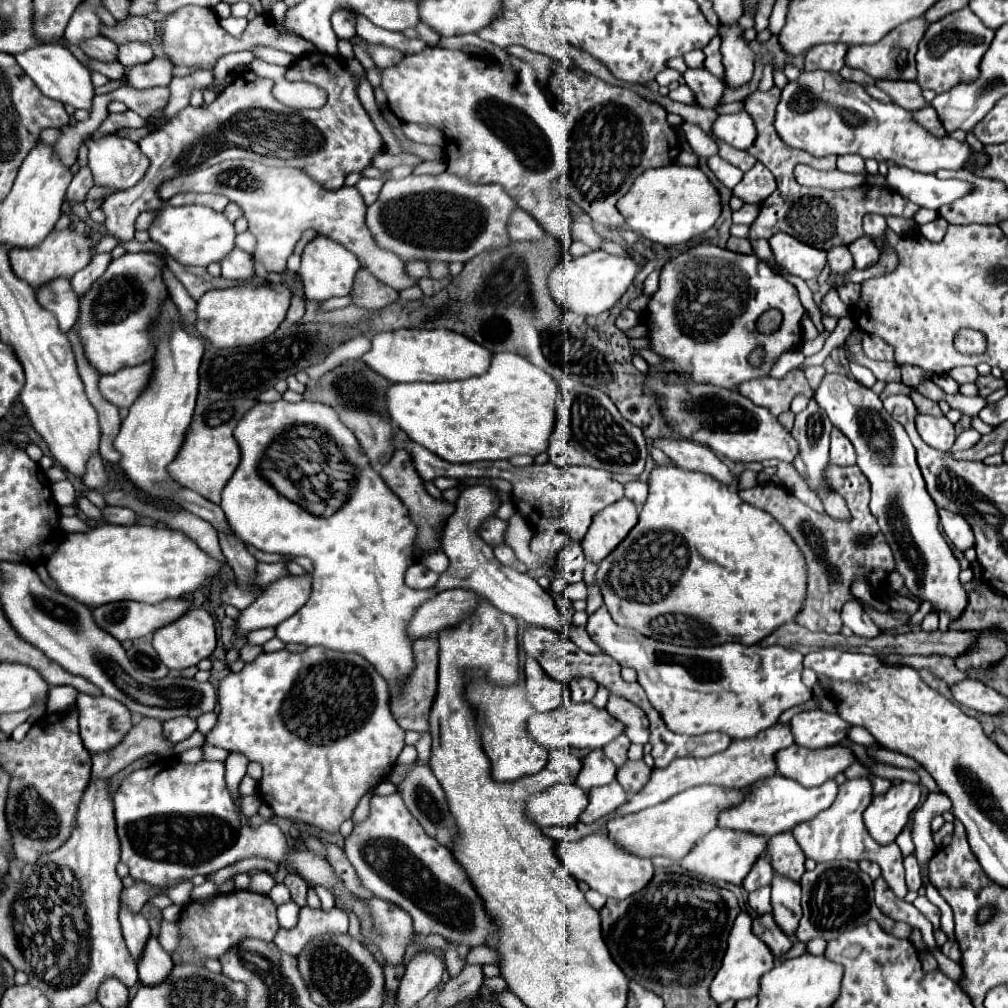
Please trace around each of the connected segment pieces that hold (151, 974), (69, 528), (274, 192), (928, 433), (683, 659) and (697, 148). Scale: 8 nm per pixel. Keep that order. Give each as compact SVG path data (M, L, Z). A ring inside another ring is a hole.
M149 936L145 948L143 948L143 958L137 960L137 972L139 972L139 980L143 984L155 986L161 980L165 980L171 972L173 960L171 956L161 948L157 936Z
M77 516L61 518L59 520L59 526L61 526L63 532L83 532L83 530L89 530L89 526L85 522L81 522Z
M227 160L211 168L183 174L175 180L167 180L167 184L159 188L159 198L167 202L177 192L223 194L231 202L239 204L249 222L249 232L257 238L257 260L265 266L267 272L283 272L285 262L291 256L301 232L313 228L355 252L361 260L361 266L367 266L367 270L379 276L379 280L387 286L403 290L417 284L417 281L405 272L403 262L397 256L373 244L371 232L365 226L367 206L353 186L343 186L341 190L331 192L323 190L299 168L273 168L251 160Z
M917 414L915 416L915 426L917 426L919 436L929 446L933 446L941 452L947 452L955 442L953 424L945 416L935 418L935 416L927 416L927 414Z
M605 606L589 616L585 630L607 656L637 672L637 682L647 692L651 704L659 710L667 728L677 734L725 732L731 738L751 738L777 724L785 710L811 700L811 690L801 684L803 654L793 648L761 648L739 642L715 648L663 644L615 624Z
M681 124L681 130L683 130L687 142L691 144L693 152L697 156L709 158L709 156L715 156L719 152L717 142L713 138L709 138L709 134L703 132L699 126L695 126L695 124Z

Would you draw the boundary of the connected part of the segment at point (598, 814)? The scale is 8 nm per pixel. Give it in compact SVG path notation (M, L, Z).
M617 780L613 784L607 784L607 786L599 786L599 788L593 788L589 792L591 800L589 800L589 806L587 810L581 814L581 822L585 824L593 824L613 812L617 812L623 804L627 804L627 792L621 790L621 786L617 784Z

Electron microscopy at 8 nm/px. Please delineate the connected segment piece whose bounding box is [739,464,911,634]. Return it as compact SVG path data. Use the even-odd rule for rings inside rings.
M829 464L823 476L827 484L845 498L847 508L851 512L851 520L837 520L837 518L831 518L829 514L819 514L811 510L809 506L805 506L799 498L789 494L789 490L785 490L779 484L777 486L765 484L765 486L755 486L755 488L739 492L739 496L747 504L753 504L755 508L763 508L765 512L769 512L785 528L785 532L789 532L789 536L795 540L795 544L805 556L807 594L795 622L813 632L839 634L843 628L843 622L841 622L843 604L855 600L863 606L863 610L871 616L871 620L883 630L893 630L897 626L909 624L911 620L909 612L897 612L897 610L881 612L875 606L855 598L851 592L851 586L855 580L865 580L875 594L881 594L881 588L885 588L887 576L895 570L895 558L891 556L891 548L883 540L879 524L875 516L871 516L871 510L869 510L871 496L869 496L867 478L863 476L863 472L859 472L857 466L841 468L835 464Z

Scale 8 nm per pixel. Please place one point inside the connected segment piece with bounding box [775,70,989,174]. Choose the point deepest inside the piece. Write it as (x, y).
(821, 113)

